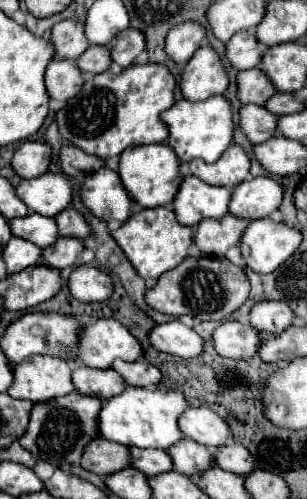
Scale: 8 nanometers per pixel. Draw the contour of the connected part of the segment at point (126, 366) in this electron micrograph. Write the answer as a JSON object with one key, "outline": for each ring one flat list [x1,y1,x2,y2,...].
{"outline":[[114,361,112,369,126,381,126,385,132,387,156,387,160,381,160,371,146,361]]}

